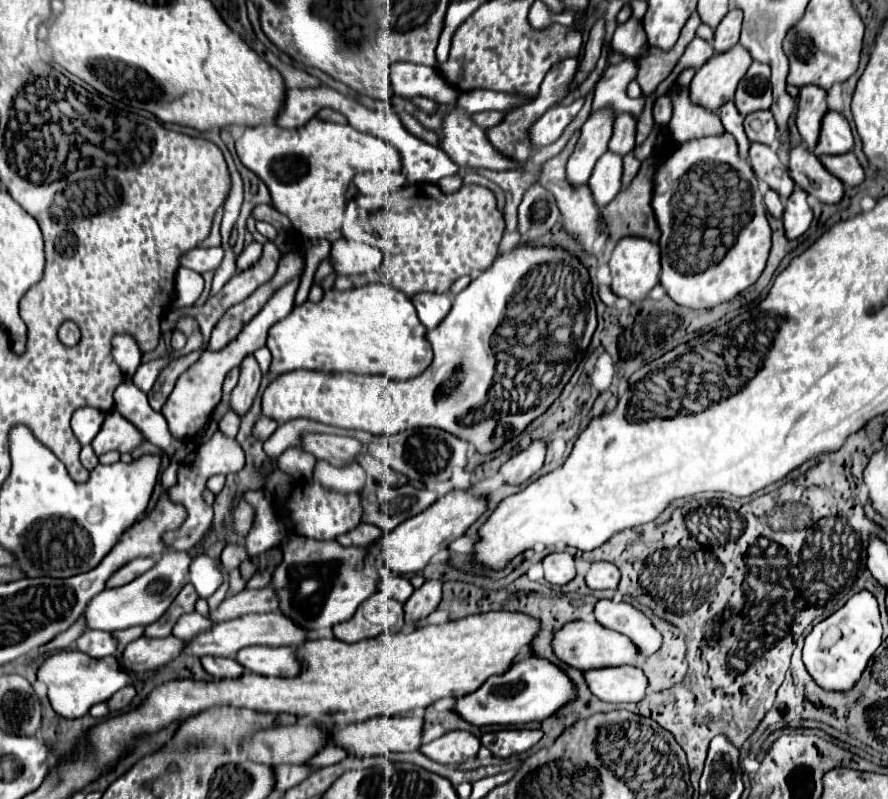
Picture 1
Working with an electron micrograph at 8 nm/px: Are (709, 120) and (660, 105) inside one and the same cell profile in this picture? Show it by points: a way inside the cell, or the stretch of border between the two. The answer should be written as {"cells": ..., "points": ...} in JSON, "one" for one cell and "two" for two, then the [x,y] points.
{"cells":"two","points":[[667,127],[669,121],[671,120],[673,112],[673,93]]}

